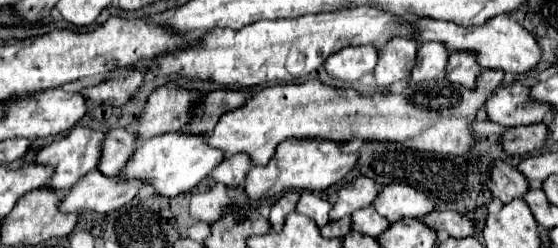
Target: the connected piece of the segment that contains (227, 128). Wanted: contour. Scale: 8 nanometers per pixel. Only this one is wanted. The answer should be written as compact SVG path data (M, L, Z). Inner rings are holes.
M495 69L495 71L481 71L477 77L475 89L465 89L465 87L455 87L447 85L443 89L419 89L407 85L403 93L375 93L371 97L359 95L355 89L347 91L337 91L327 85L323 85L319 79L305 81L301 85L273 85L265 87L257 93L253 93L247 103L235 111L227 111L215 129L207 135L207 145L221 149L225 155L235 155L235 153L247 153L251 157L253 165L267 165L269 159L273 157L275 149L279 143L285 139L333 139L333 141L349 141L351 137L361 137L361 139L371 139L371 141L393 141L401 143L405 147L417 149L419 152L433 152L441 155L465 155L469 153L469 147L473 145L473 135L471 135L471 125L473 117L483 107L483 103L491 97L493 91L497 91L503 83L505 73Z

